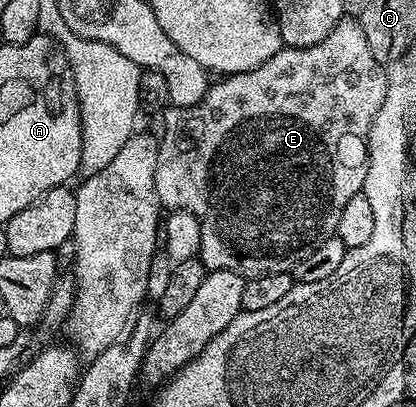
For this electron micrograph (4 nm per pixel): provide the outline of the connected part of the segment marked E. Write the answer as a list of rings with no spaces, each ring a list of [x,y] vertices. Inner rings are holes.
[[[355,17],[340,19],[320,43],[312,47],[281,48],[266,64],[250,72],[230,74],[213,81],[204,94],[204,99],[193,106],[172,106],[164,111],[164,138],[159,139],[158,168],[154,172],[154,188],[165,211],[185,210],[198,220],[202,228],[202,244],[198,255],[205,271],[229,270],[238,272],[245,280],[261,278],[267,274],[287,274],[295,271],[296,266],[311,256],[326,240],[336,237],[338,220],[342,220],[342,208],[350,204],[354,195],[361,193],[368,171],[368,134],[372,130],[372,121],[378,116],[388,91],[388,71],[385,63],[374,60],[370,52],[370,43],[366,41],[366,32],[362,32]]]

